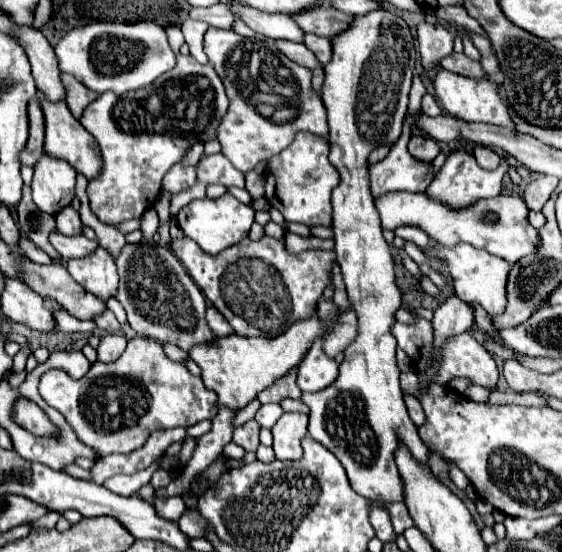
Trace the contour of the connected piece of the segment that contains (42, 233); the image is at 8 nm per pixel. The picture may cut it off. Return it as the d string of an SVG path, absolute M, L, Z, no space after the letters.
M23 187L23 197L19 201L17 207L19 213L19 227L23 231L23 235L27 235L35 245L39 245L43 251L47 251L53 259L59 259L59 253L49 245L47 235L55 229L55 219L43 211L39 211L39 207L35 207L33 199L31 199L31 187Z

